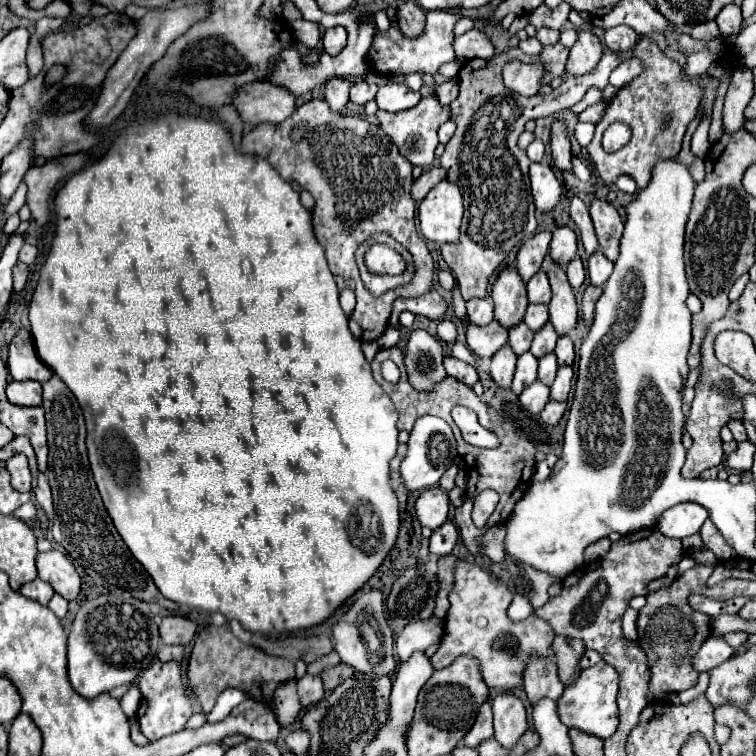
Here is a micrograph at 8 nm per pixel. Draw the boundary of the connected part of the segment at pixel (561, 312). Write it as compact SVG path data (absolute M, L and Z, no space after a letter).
M550 262L548 266L548 280L552 286L552 300L550 300L550 322L556 328L556 332L568 334L570 328L576 326L578 320L578 308L576 308L576 298L574 292L568 284L566 272L560 264Z

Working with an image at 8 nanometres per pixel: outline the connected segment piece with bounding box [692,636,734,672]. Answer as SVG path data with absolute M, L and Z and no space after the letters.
M710 636L702 648L696 652L696 656L692 658L702 658L702 664L694 662L694 670L696 672L702 672L702 670L712 670L716 666L720 666L722 662L726 662L730 656L734 654L732 646L728 646L720 636Z

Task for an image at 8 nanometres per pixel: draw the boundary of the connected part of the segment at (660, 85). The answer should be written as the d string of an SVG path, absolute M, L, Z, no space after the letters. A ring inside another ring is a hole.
M646 36L638 38L638 44L632 50L632 58L642 60L644 72L636 76L632 84L626 84L624 88L620 88L616 96L608 102L604 118L596 124L594 138L586 148L600 182L606 186L614 184L620 176L626 174L636 180L638 188L644 188L650 180L652 166L660 158L670 158L680 152L682 136L690 120L696 116L702 100L702 92L704 92L700 78L686 78L682 66L672 58L668 58L658 48L658 44ZM614 120L634 122L634 136L624 148L620 148L614 154L608 154L602 150L602 134Z

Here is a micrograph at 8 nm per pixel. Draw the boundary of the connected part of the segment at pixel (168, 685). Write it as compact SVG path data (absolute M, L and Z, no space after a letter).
M154 660L140 676L138 686L142 690L142 702L140 702L140 710L138 710L138 722L142 728L142 734L146 738L160 740L168 734L180 732L184 730L188 718L194 714L194 706L192 700L184 688L184 678L182 678L182 664L178 660L170 660L170 662L160 662Z

